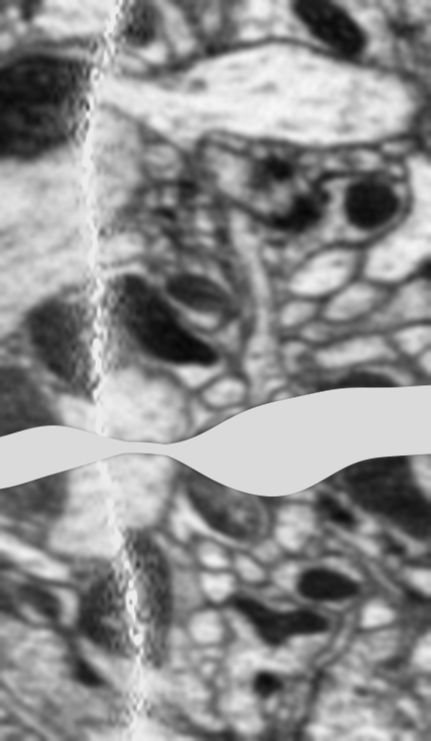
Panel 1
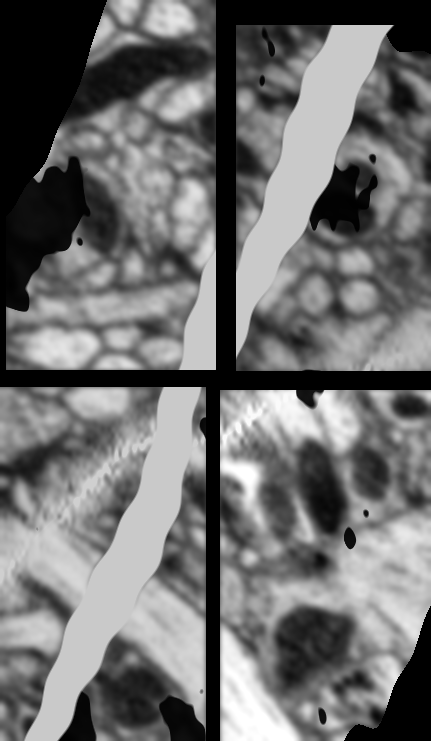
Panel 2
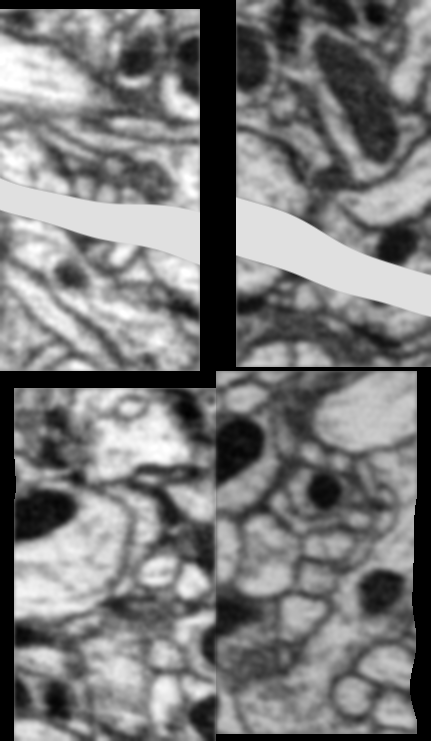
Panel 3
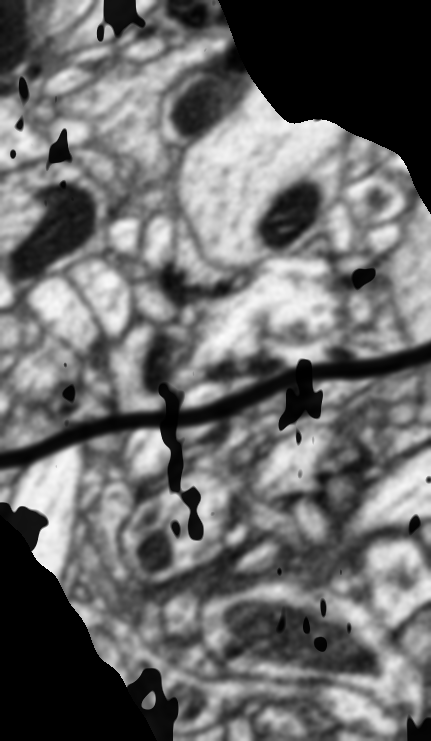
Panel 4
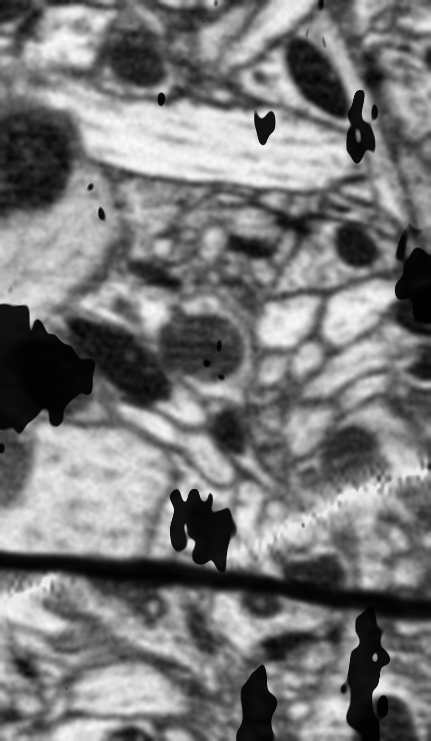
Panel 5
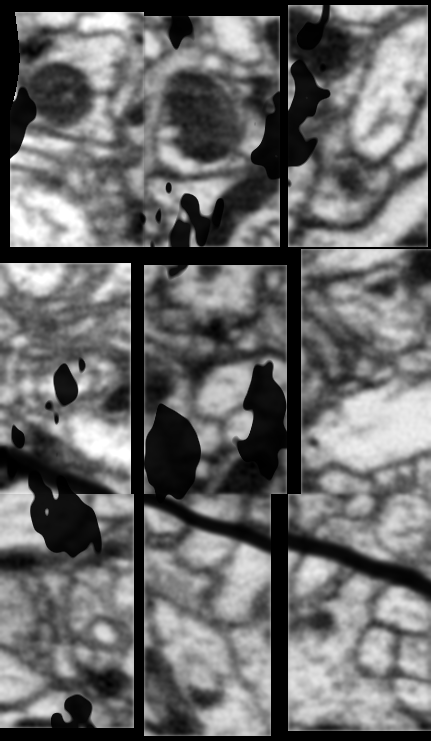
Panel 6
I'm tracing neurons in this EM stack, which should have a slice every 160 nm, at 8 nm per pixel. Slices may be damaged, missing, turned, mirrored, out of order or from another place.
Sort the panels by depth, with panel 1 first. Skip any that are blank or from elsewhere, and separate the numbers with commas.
1, 5, 2, 4, 3, 6

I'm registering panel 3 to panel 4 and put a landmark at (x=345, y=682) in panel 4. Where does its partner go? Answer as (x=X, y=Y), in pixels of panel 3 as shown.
(x=344, y=19)

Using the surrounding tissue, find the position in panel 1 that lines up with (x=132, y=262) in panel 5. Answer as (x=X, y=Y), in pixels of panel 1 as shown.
(x=140, y=207)

